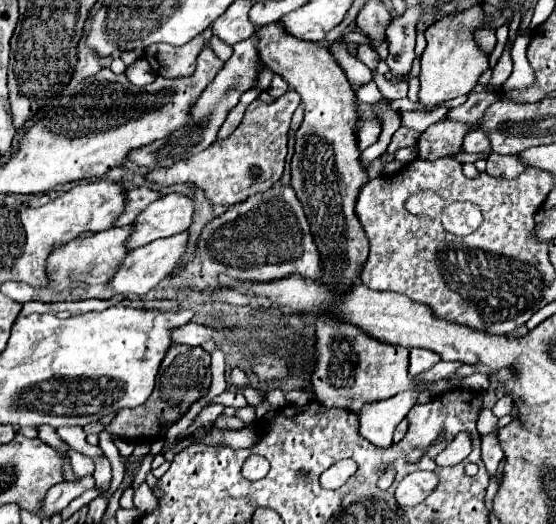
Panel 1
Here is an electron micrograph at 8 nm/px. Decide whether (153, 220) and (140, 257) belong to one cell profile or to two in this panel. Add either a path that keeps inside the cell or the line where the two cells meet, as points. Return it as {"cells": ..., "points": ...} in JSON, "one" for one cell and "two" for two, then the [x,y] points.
{"cells":"two","points":[[130,251],[146,246],[149,242],[168,238],[188,230]]}

